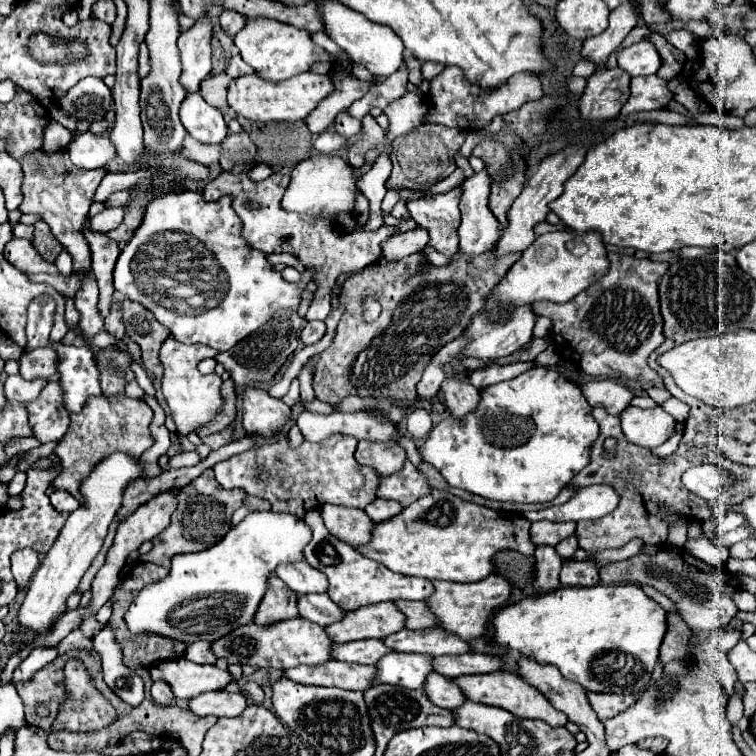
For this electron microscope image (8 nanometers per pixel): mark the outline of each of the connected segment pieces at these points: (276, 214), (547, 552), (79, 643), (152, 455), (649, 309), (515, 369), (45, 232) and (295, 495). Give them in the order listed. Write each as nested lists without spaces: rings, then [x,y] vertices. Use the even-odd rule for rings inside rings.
[[[223,171],[217,179],[213,179],[205,185],[205,201],[217,201],[223,195],[231,195],[233,197],[233,209],[243,221],[241,237],[253,249],[257,249],[265,255],[281,253],[281,251],[295,255],[305,265],[305,269],[313,273],[313,281],[317,283],[315,297],[311,301],[311,307],[309,307],[305,319],[325,321],[325,317],[331,311],[329,301],[331,301],[331,289],[335,287],[335,279],[343,271],[357,271],[357,269],[363,269],[365,265],[371,265],[373,261],[377,261],[379,255],[381,255],[381,241],[385,237],[391,237],[391,233],[395,233],[397,229],[383,225],[376,231],[341,233],[339,227],[329,225],[329,221],[315,221],[313,217],[283,211],[279,203],[281,203],[281,197],[283,197],[287,185],[289,185],[289,175],[281,175],[281,173],[273,173],[271,177],[255,183],[247,177],[247,173],[233,175],[233,173]],[[247,199],[255,199],[261,205],[261,209],[259,211],[247,211],[243,207]]]
[[[537,545],[535,549],[535,587],[541,593],[553,591],[559,587],[559,571],[563,565],[563,559],[557,555],[555,547],[551,545]]]
[[[75,629],[73,633],[69,633],[63,643],[57,647],[57,653],[63,655],[71,649],[81,649],[81,651],[93,651],[93,645],[91,645],[91,639],[87,639],[79,629]]]
[[[145,395],[143,401],[153,409],[153,421],[149,425],[149,431],[151,431],[151,437],[153,437],[153,445],[141,455],[141,459],[145,461],[145,465],[149,465],[149,473],[145,473],[145,477],[155,477],[155,475],[161,473],[157,469],[157,459],[163,453],[167,453],[167,449],[169,449],[169,431],[165,427],[165,411],[157,403],[157,399]]]
[[[621,253],[607,255],[611,267],[609,271],[587,287],[583,293],[573,297],[569,303],[549,303],[537,301],[533,303],[533,311],[537,315],[547,315],[553,321],[553,339],[565,351],[569,359],[575,359],[579,369],[591,377],[611,377],[617,381],[627,379],[627,387],[633,391],[647,391],[651,387],[663,387],[663,379],[647,365],[649,355],[665,341],[663,335],[663,317],[659,313],[659,295],[657,281],[669,267],[669,263],[657,263],[651,259],[635,259]]]
[[[511,363],[511,365],[503,365],[503,367],[491,365],[491,367],[485,367],[485,369],[477,369],[477,371],[471,373],[471,383],[477,389],[481,389],[481,387],[487,387],[487,385],[493,385],[493,383],[513,379],[513,377],[521,375],[523,371],[531,369],[533,365],[535,363]]]
[[[37,221],[33,227],[35,227],[33,239],[31,239],[33,247],[39,251],[39,255],[41,255],[45,261],[53,263],[53,261],[57,259],[57,255],[61,253],[59,241],[53,237],[53,233],[51,233],[51,229],[45,225],[45,221]]]
[[[335,433],[331,437],[327,437],[325,441],[319,443],[309,443],[307,439],[299,445],[299,447],[289,447],[289,437],[279,437],[273,443],[265,443],[259,445],[251,451],[245,451],[241,455],[233,455],[227,461],[221,461],[213,467],[215,471],[215,479],[221,483],[221,487],[225,489],[243,489],[247,495],[253,497],[263,497],[273,505],[273,511],[281,511],[281,513],[293,513],[299,519],[305,517],[305,513],[319,509],[325,503],[331,505],[347,505],[347,507],[359,507],[365,509],[365,505],[369,505],[369,501],[373,501],[377,495],[373,493],[373,489],[377,489],[377,473],[369,467],[363,467],[355,461],[355,447],[357,447],[357,439],[351,435],[341,435]]]

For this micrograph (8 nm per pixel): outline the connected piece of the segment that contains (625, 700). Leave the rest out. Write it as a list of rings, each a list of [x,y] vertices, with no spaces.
[[[591,691],[587,693],[587,699],[599,719],[615,717],[617,713],[621,713],[621,709],[629,707],[635,701],[635,697],[629,693],[615,695],[615,693],[591,693]]]

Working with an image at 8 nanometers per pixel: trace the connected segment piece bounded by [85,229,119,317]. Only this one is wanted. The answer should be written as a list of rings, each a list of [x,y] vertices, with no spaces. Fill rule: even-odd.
[[[85,229],[85,237],[87,243],[91,247],[91,255],[93,255],[93,275],[99,283],[99,309],[101,315],[107,317],[109,313],[109,305],[111,305],[111,295],[115,291],[113,287],[113,267],[117,263],[119,257],[119,247],[115,241],[111,241],[107,235],[99,235],[93,233],[91,229]]]

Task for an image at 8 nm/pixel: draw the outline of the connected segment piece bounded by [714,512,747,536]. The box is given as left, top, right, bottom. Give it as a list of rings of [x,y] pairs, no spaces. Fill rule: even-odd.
[[[731,512],[723,521],[717,523],[714,532],[717,536],[722,536],[723,534],[732,531],[743,524],[747,524],[745,517],[739,513]]]

